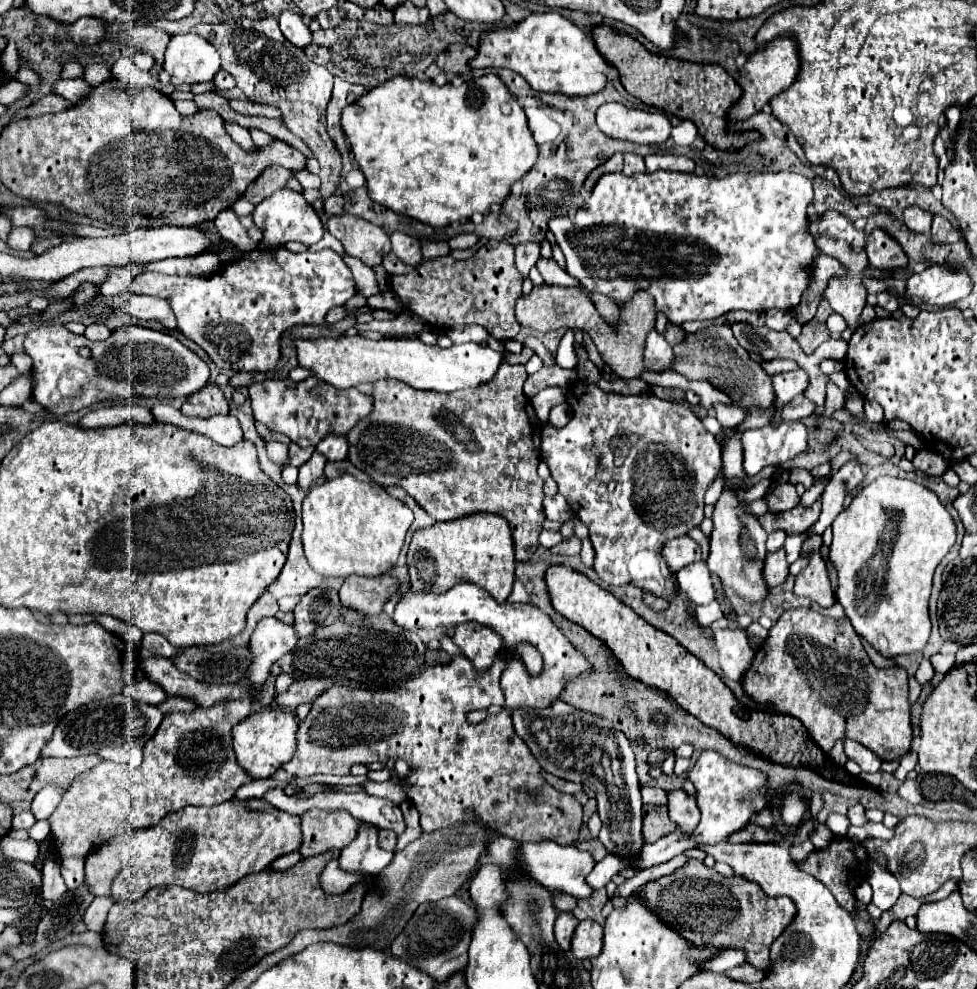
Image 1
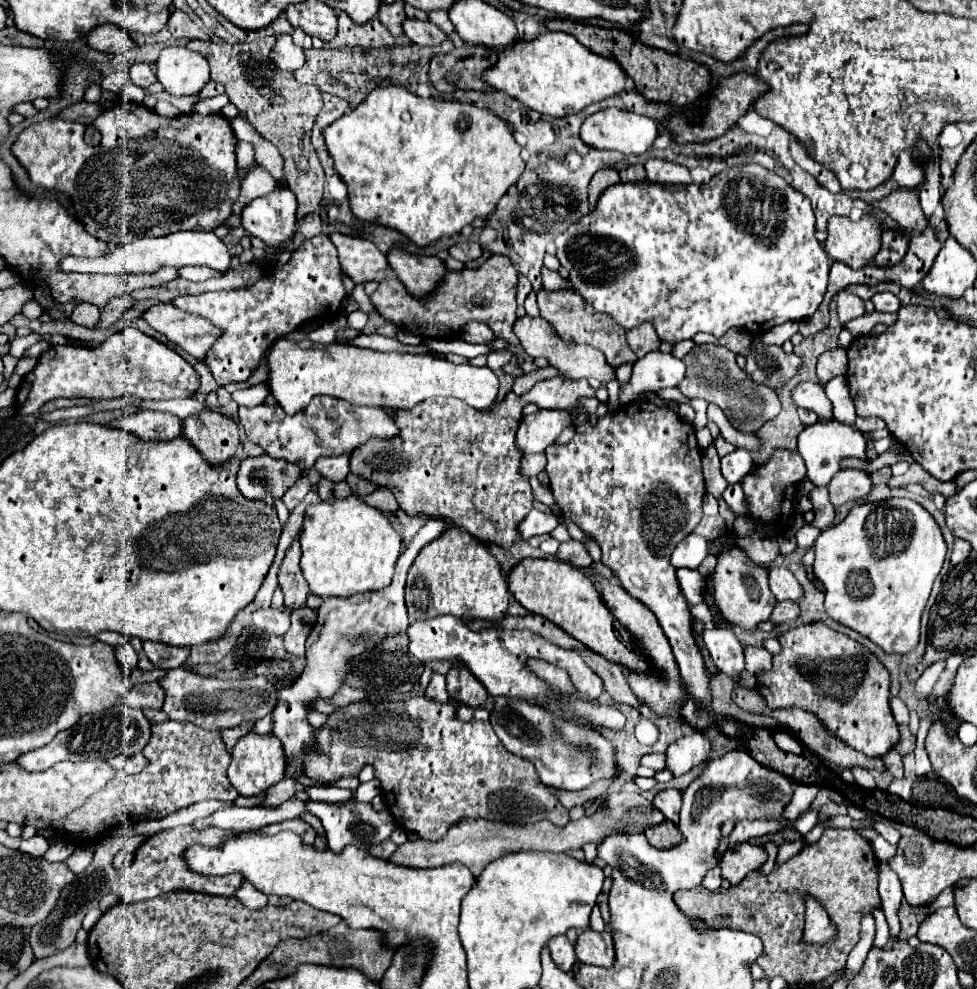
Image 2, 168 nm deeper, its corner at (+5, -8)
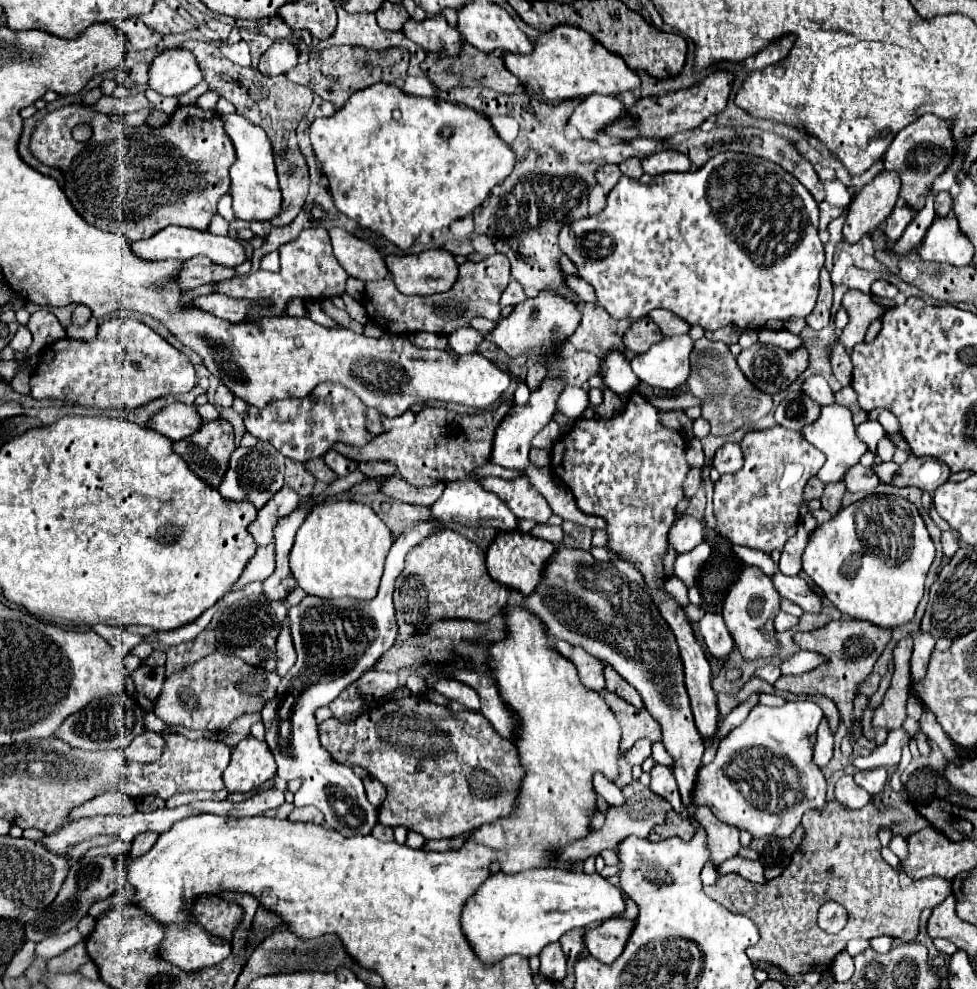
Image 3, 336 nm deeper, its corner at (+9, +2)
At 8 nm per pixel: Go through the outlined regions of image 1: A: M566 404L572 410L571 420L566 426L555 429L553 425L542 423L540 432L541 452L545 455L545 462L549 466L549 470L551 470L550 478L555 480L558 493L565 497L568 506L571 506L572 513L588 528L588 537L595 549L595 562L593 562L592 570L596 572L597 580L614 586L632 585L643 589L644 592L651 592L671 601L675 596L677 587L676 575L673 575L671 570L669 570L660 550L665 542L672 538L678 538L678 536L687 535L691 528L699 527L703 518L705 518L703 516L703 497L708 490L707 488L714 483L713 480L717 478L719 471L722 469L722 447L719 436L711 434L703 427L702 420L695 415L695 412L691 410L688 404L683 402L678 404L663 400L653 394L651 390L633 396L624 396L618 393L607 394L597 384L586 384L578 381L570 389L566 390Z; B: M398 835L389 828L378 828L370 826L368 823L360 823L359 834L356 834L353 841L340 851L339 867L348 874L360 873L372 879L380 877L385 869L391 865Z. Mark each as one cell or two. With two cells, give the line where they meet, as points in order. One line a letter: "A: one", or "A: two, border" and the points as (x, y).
A: one
B: two, border (379, 828), (377, 830), (378, 844), (386, 850), (393, 851)

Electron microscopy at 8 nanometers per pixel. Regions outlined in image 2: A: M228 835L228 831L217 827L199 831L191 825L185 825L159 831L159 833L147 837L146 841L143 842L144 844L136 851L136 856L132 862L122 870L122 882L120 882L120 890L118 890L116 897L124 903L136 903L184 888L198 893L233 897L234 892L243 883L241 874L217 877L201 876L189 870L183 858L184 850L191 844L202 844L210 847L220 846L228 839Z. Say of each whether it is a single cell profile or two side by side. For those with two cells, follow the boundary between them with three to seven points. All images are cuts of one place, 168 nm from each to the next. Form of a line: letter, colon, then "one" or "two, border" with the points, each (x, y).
A: one

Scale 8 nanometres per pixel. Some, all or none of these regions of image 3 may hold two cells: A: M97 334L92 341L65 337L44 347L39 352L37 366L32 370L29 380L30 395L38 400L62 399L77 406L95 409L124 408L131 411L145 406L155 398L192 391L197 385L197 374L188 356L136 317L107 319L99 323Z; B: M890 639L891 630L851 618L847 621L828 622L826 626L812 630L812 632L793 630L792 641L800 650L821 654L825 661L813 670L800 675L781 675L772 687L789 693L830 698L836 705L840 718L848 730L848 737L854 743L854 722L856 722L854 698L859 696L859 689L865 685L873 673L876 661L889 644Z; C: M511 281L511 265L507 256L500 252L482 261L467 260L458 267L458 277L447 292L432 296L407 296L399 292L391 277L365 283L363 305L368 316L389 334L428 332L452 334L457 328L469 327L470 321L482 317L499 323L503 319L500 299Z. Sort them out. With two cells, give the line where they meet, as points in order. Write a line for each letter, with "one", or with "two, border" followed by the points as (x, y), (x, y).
A: one
B: one
C: one

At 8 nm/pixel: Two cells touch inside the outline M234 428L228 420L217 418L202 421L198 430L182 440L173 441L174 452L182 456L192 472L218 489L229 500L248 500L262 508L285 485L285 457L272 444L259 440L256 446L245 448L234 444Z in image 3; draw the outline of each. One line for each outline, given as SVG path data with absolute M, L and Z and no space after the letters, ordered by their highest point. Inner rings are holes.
M219 417L210 421L202 421L196 432L182 438L182 440L173 441L172 448L174 452L182 456L182 459L187 463L187 467L190 467L194 474L202 477L202 480L206 480L206 483L213 486L213 488L218 489L227 465L229 465L231 454L236 449L234 437L232 424L228 420Z
M259 440L252 448L240 446L234 449L218 491L229 500L248 500L260 509L283 488L283 485L285 485L285 457L275 451L272 444Z

